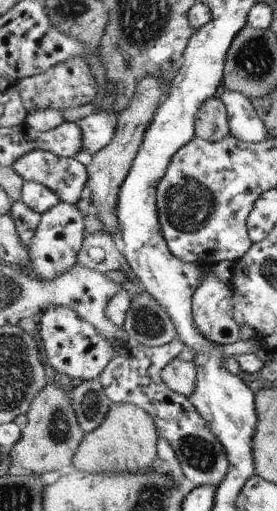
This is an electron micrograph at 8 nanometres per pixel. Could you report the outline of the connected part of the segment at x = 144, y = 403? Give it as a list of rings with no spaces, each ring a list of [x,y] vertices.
[[[179,338],[157,347],[135,343],[127,355],[115,357],[99,380],[113,404],[129,402],[154,417],[159,433],[172,443],[177,452],[184,477],[196,488],[204,485],[218,486],[223,483],[230,470],[230,460],[222,443],[211,431],[207,421],[199,415],[195,405],[186,396],[173,391],[163,379],[164,369],[177,359],[185,345]]]

